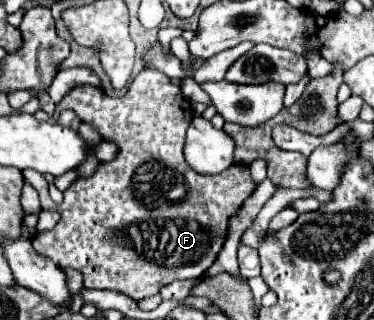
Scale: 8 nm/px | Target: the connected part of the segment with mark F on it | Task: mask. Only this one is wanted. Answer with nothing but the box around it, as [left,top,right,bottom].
[24,67,257,301]

